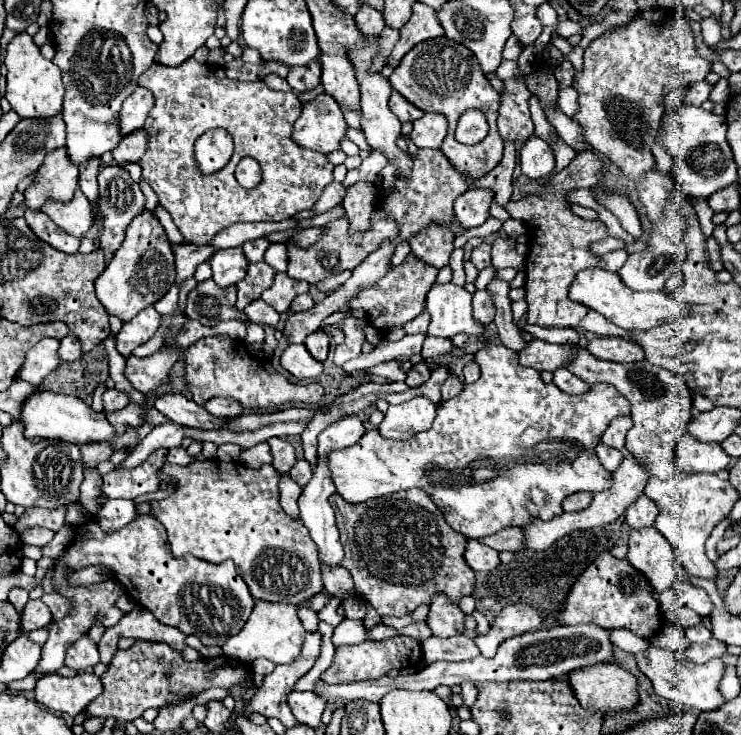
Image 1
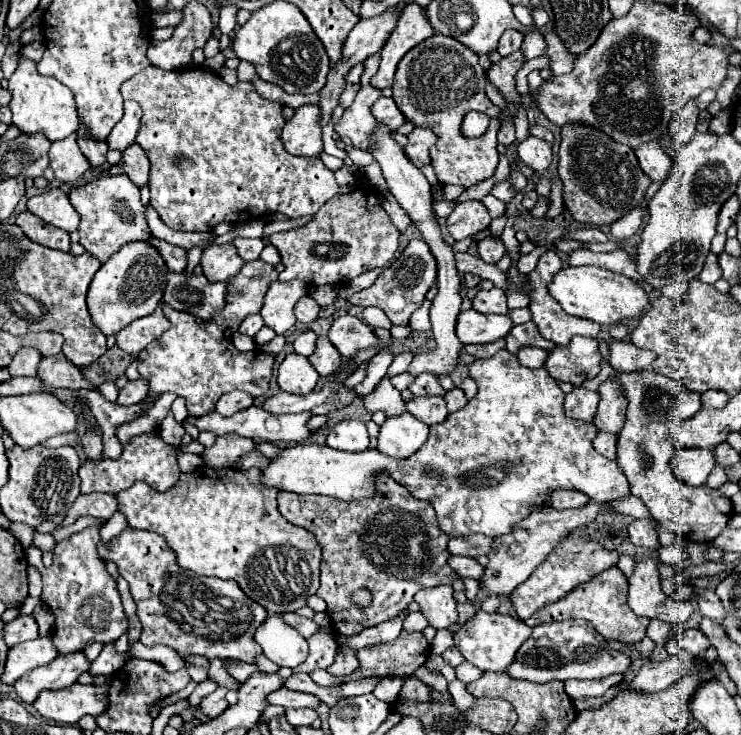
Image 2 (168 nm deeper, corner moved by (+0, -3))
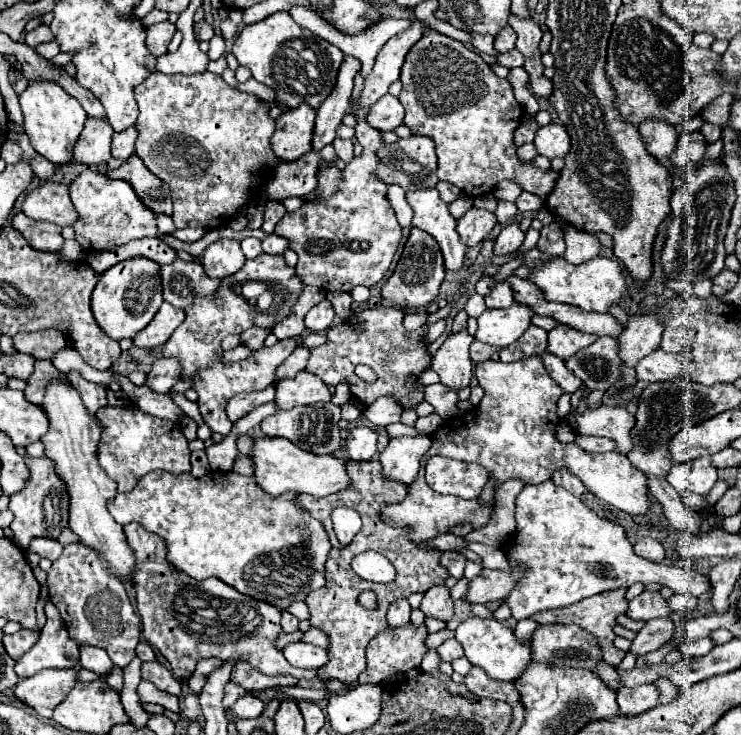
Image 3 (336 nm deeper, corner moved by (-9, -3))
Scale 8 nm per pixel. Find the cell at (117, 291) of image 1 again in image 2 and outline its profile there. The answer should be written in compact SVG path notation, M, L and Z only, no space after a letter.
M135 240L125 246L113 258L109 258L95 274L89 294L87 294L87 308L95 322L95 326L103 334L117 334L133 320L151 314L157 304L161 302L167 286L169 268L161 258L159 250L153 248L147 240Z

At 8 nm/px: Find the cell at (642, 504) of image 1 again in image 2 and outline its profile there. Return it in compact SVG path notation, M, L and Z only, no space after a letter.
M649 518L633 520L633 524L629 524L627 530L629 530L629 540L635 546L645 546L645 548L657 548L659 546L655 524Z

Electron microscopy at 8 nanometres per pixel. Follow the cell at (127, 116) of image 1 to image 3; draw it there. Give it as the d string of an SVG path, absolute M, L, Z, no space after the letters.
M126 128L112 138L112 158L118 158L120 162L126 162L134 154L134 142L136 142L136 130Z

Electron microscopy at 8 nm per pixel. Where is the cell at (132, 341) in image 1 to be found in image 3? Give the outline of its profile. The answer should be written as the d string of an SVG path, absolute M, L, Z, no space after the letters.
M164 302L154 322L150 322L150 326L146 326L146 330L142 330L142 334L138 334L138 338L134 338L132 342L138 348L156 348L170 338L170 334L182 324L184 316L186 314L182 308L174 308L172 304Z

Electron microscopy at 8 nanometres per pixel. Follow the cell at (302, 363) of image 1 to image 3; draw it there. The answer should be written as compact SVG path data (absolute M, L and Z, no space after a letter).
M298 372L296 378L282 380L276 384L274 404L278 410L290 410L302 404L330 402L330 398L332 394L320 378L314 378L314 374L308 372Z

